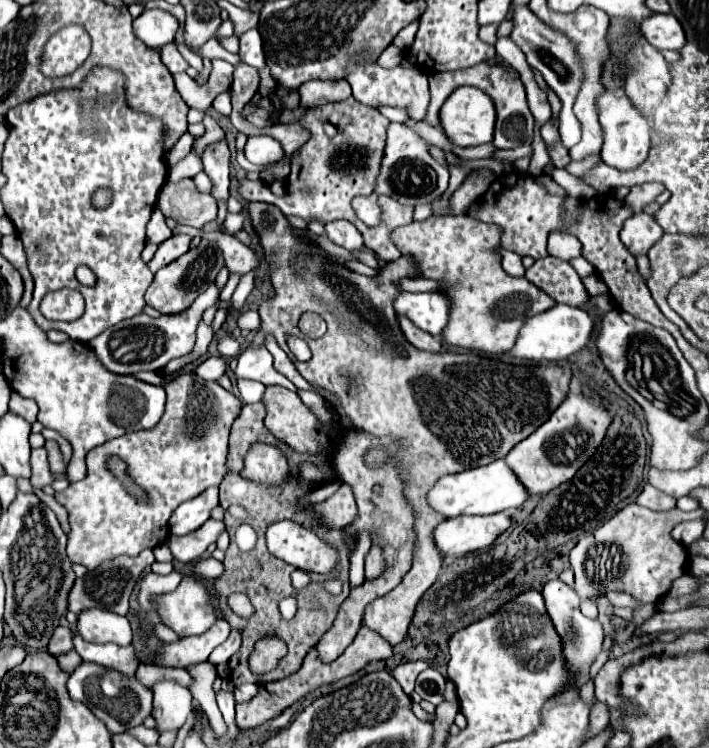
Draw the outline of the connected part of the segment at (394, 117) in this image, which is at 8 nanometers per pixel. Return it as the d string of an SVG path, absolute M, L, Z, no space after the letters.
M380 107L380 113L382 113L386 119L390 119L390 121L398 121L398 123L402 123L402 121L408 119L406 111L402 111L402 109L394 109L394 107Z

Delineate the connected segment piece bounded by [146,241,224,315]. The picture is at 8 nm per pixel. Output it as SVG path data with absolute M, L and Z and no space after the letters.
M200 241L200 245L196 249L190 249L178 261L162 267L162 271L158 271L154 275L154 281L146 291L146 303L166 315L182 313L186 307L190 307L194 303L194 299L202 291L206 291L206 287L216 279L222 265L224 265L224 257L222 257L220 247L212 241Z

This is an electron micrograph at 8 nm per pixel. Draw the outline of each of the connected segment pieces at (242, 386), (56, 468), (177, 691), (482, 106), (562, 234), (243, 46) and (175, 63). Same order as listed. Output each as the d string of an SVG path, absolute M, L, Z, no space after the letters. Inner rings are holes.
M240 379L238 381L238 389L240 389L240 399L242 403L256 403L262 399L262 393L264 393L264 385L258 383L258 381L250 381L250 379Z
M46 441L44 447L46 447L46 451L48 451L48 463L50 463L52 473L64 475L64 473L66 473L66 465L64 465L62 453L60 453L60 449L58 449L58 443L56 443L56 441Z
M160 681L152 691L152 717L156 719L156 731L178 731L192 713L192 695L188 687L182 687L176 681Z
M464 85L458 87L440 107L440 125L444 135L448 137L450 143L458 145L458 147L474 147L474 145L482 145L488 143L494 135L494 123L496 123L496 111L494 111L494 103L492 99L478 87L472 85Z
M552 231L548 237L548 253L552 257L570 261L582 255L582 243L568 231Z
M250 29L240 37L240 59L256 69L266 67L264 63L264 51L262 51L262 43L260 43L260 35L256 35L258 29Z
M168 43L160 49L160 57L162 57L162 63L168 67L170 73L180 73L180 71L186 71L190 65L184 61L184 57L178 53L176 45L174 43Z

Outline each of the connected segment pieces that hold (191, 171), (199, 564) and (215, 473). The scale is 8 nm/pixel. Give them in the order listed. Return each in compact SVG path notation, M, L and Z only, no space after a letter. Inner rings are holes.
M192 149L182 161L178 161L170 173L168 173L168 181L180 181L180 179L186 179L186 177L194 177L202 171L202 161L198 157L198 153Z
M206 557L206 559L200 559L196 561L196 565L192 567L192 575L202 579L202 581L208 581L208 579L216 579L222 575L222 563L216 561L214 557Z
M180 373L176 379L166 381L164 389L168 395L166 411L156 427L146 429L146 431L134 431L134 433L110 439L100 447L94 447L86 455L88 475L78 483L70 483L64 491L54 493L54 499L68 511L70 533L68 533L66 553L72 563L80 563L86 569L94 569L106 559L112 559L112 557L118 557L124 553L130 557L136 557L144 549L154 549L156 545L166 543L168 519L174 513L174 509L180 503L206 491L206 487L220 485L222 479L226 477L228 435L230 435L230 427L232 427L234 419L238 417L238 413L242 409L240 399L234 393L220 387L216 381L206 381L206 379L202 381L194 373ZM112 455L122 459L128 467L130 479L138 487L146 489L146 497L148 497L146 501L136 501L126 491L126 487L118 481L118 477L112 477L112 473L108 471L108 465L106 465Z

